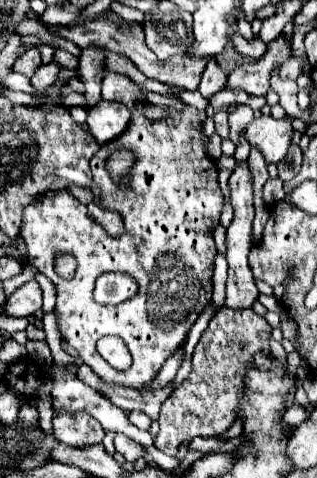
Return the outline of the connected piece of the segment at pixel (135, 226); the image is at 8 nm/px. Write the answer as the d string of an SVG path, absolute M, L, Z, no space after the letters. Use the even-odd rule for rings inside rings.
M143 105L135 107L131 131L127 131L127 135L121 135L117 139L115 145L133 151L137 157L135 167L129 171L127 185L117 185L105 169L107 157L115 149L113 143L101 145L101 149L91 159L91 171L93 171L91 191L95 195L95 203L101 209L117 211L121 215L123 225L125 225L123 235L111 237L97 221L87 217L85 205L81 205L73 195L69 195L69 191L49 191L47 195L43 195L41 201L33 201L31 205L23 209L23 223L21 223L21 237L29 247L29 263L37 267L55 285L55 291L57 291L55 315L57 315L57 327L59 327L61 339L73 345L79 351L83 363L89 365L103 381L131 387L131 389L143 389L157 377L167 357L185 341L187 331L197 321L201 309L209 303L209 297L213 291L211 277L213 277L213 259L217 255L213 229L219 223L223 195L217 183L215 163L205 153L207 141L209 141L203 135L205 111L197 111L195 107L189 107L189 105L185 105L185 111L175 111L173 107L167 107L167 109L171 111L171 119L167 119L167 123L147 123L147 119L143 119ZM55 251L71 253L77 259L77 273L71 281L65 281L55 273L55 267L53 267ZM105 271L123 271L123 273L133 275L139 283L139 293L121 305L95 303L93 301L95 279ZM151 297L155 297L153 299L155 301L153 313L157 321L155 327L153 327L153 317L151 317ZM163 297L175 299L173 301L173 309L177 309L175 313L169 313L169 301L165 301ZM105 335L117 335L129 347L133 355L133 365L125 373L115 371L97 353L95 343Z

